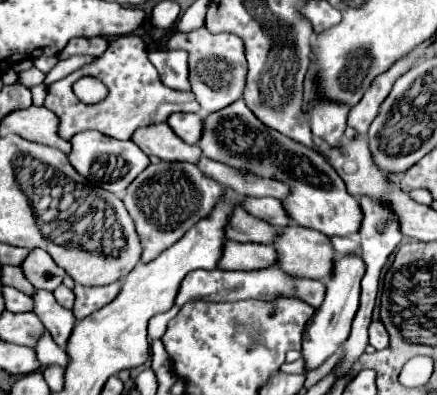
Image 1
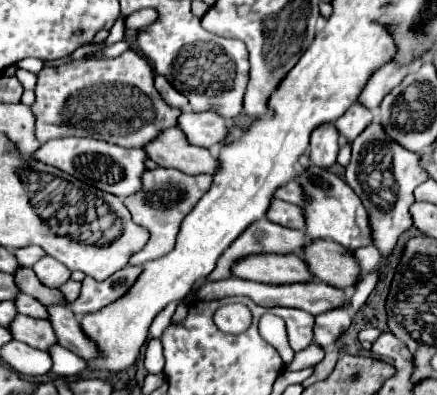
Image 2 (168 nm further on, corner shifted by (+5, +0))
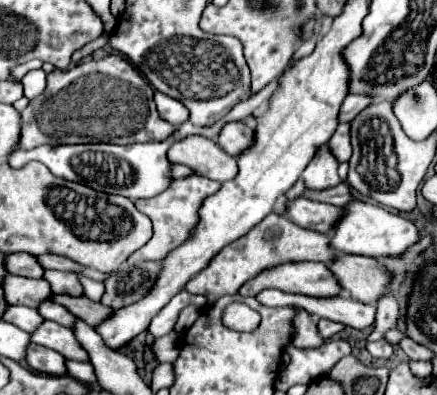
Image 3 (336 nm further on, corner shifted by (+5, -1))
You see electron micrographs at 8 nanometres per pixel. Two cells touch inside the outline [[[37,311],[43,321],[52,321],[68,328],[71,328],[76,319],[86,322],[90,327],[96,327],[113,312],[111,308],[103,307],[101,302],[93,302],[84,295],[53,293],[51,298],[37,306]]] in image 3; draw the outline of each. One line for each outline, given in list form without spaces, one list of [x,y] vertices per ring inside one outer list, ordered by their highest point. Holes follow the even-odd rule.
[[[52,293],[49,299],[55,302],[55,304],[61,304],[76,319],[86,322],[90,327],[96,327],[96,325],[106,320],[113,312],[111,308],[103,307],[101,302],[93,302],[84,295],[69,296]]]
[[[50,299],[40,303],[37,306],[37,311],[42,316],[43,321],[52,321],[68,328],[71,328],[71,325],[76,321],[76,317],[69,311],[66,311],[66,308],[61,306],[61,304],[55,304]]]

